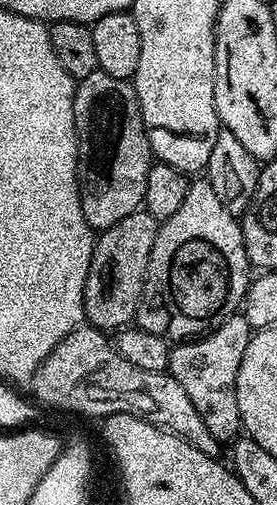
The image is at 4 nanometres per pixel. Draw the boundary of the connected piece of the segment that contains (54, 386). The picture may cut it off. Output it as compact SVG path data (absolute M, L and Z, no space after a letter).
M93 326L73 328L36 370L33 399L39 405L47 404L62 412L83 412L86 416L105 418L117 412L130 412L134 416L156 418L158 427L187 440L200 454L221 457L223 441L217 440L212 430L204 426L204 418L192 406L192 398L188 398L184 386L169 371L140 370L140 366L132 366L128 358L120 355L115 341L106 336L109 335L103 329Z

